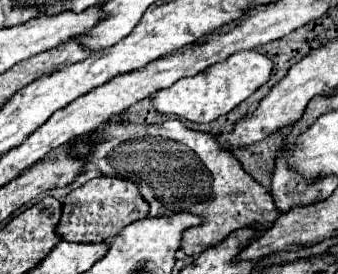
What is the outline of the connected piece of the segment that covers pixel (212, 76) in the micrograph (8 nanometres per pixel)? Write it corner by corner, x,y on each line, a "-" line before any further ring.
239,51
231,55
227,61
209,65
203,73
197,73
195,77
183,77
177,83
173,83
167,89
161,89
153,97
153,107
159,113
175,115
193,123
209,123
215,121
221,115
227,115
233,111
241,101
245,101
255,89
265,85
271,77
273,63
269,57
257,53
257,51

